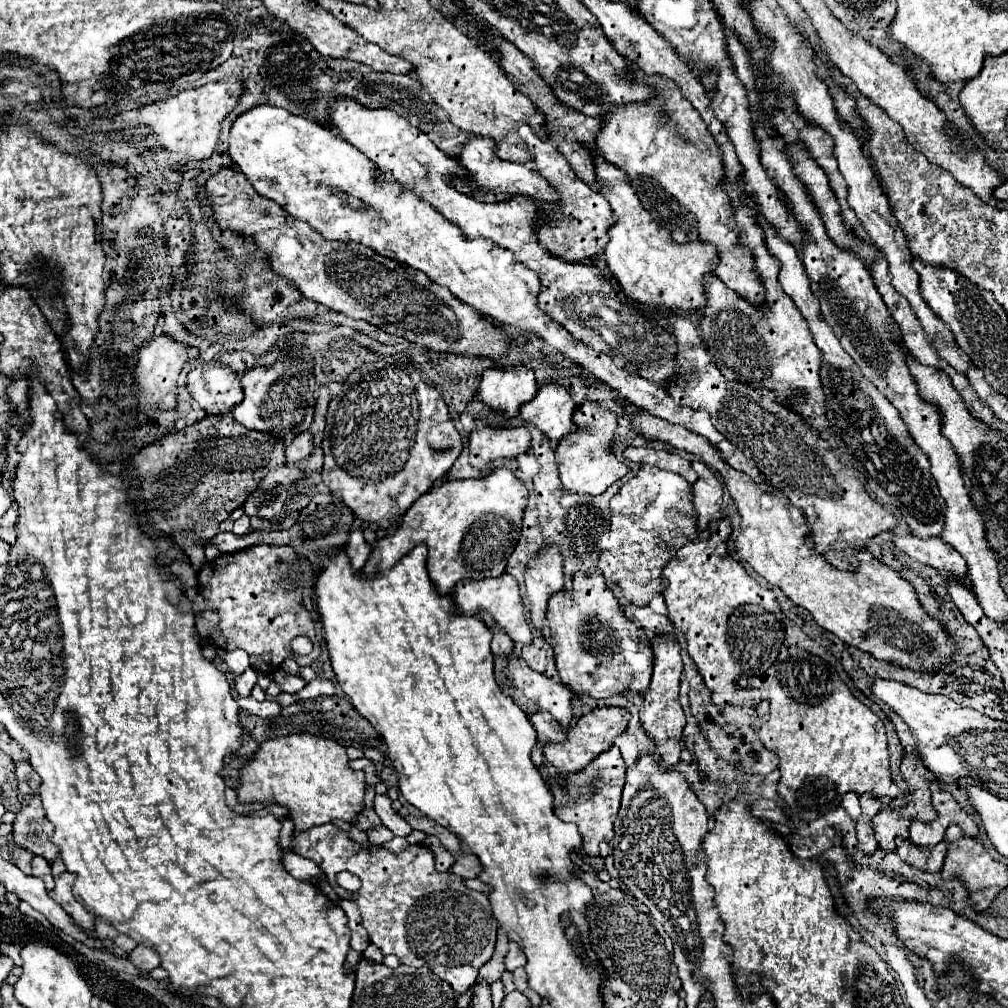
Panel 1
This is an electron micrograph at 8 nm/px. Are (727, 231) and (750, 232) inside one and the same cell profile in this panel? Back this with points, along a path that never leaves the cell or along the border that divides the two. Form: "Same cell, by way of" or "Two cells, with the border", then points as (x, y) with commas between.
Two cells, with the border (759, 271), (756, 271), (753, 253), (749, 250), (748, 246), (742, 243), (740, 228), (737, 228), (737, 224), (735, 224), (735, 207), (727, 192)

